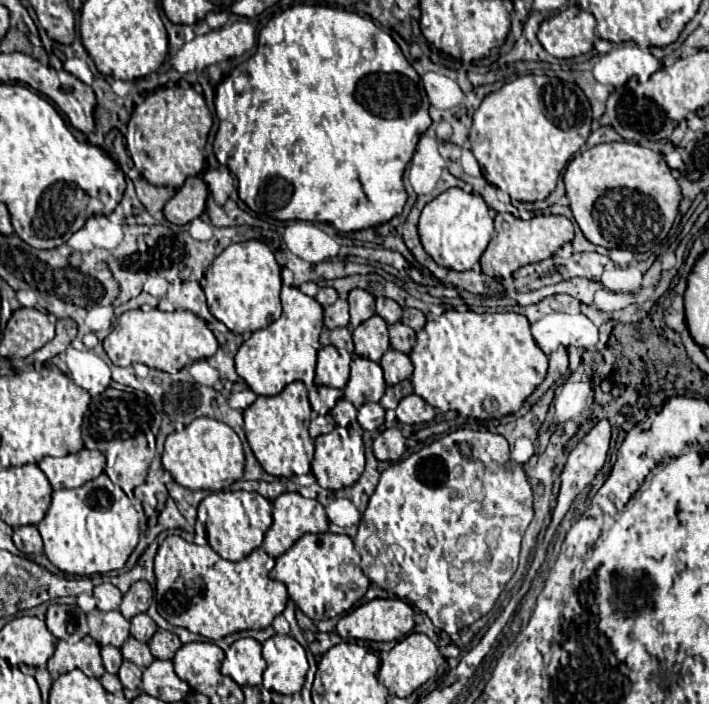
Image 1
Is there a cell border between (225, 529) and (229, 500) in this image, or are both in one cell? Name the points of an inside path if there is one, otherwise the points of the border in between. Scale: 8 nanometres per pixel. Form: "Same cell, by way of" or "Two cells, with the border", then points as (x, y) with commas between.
Same cell, by way of (231, 514)

